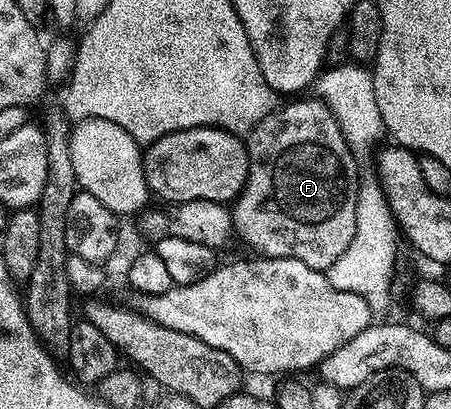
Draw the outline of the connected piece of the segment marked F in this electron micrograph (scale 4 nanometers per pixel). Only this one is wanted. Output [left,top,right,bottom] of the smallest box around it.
[232,98,360,272]

